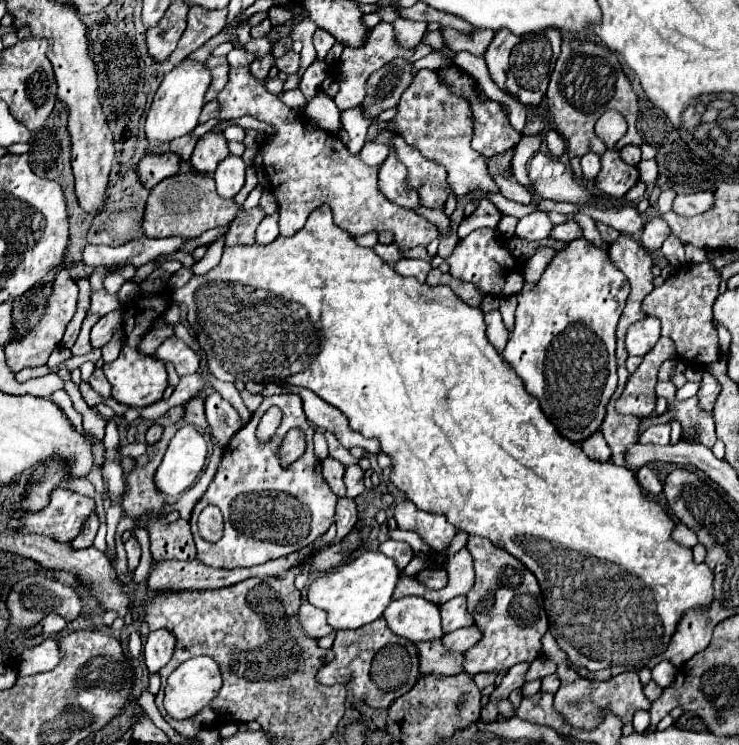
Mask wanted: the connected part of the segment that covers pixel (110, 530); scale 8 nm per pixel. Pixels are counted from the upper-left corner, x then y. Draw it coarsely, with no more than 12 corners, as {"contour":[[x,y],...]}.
{"contour":[[121,500],[106,514],[108,549],[114,549],[114,535],[122,517]]}

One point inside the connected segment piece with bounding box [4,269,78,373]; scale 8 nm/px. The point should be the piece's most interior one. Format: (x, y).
(35, 348)

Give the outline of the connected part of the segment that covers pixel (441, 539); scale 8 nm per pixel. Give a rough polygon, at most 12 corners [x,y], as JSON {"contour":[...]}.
{"contour":[[412,501],[396,505],[398,529],[416,531],[444,555],[458,533],[444,515],[422,511]]}

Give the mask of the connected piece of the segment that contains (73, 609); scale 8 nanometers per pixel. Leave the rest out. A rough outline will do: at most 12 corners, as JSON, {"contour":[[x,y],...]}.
{"contour":[[44,575],[12,585],[6,605],[14,631],[48,613],[74,621],[84,601]]}

